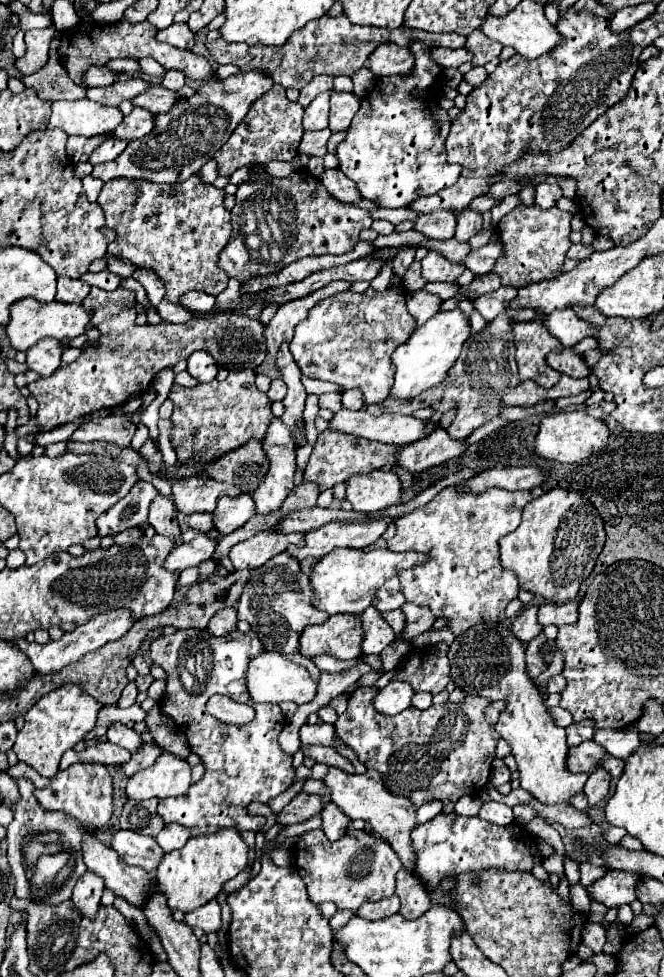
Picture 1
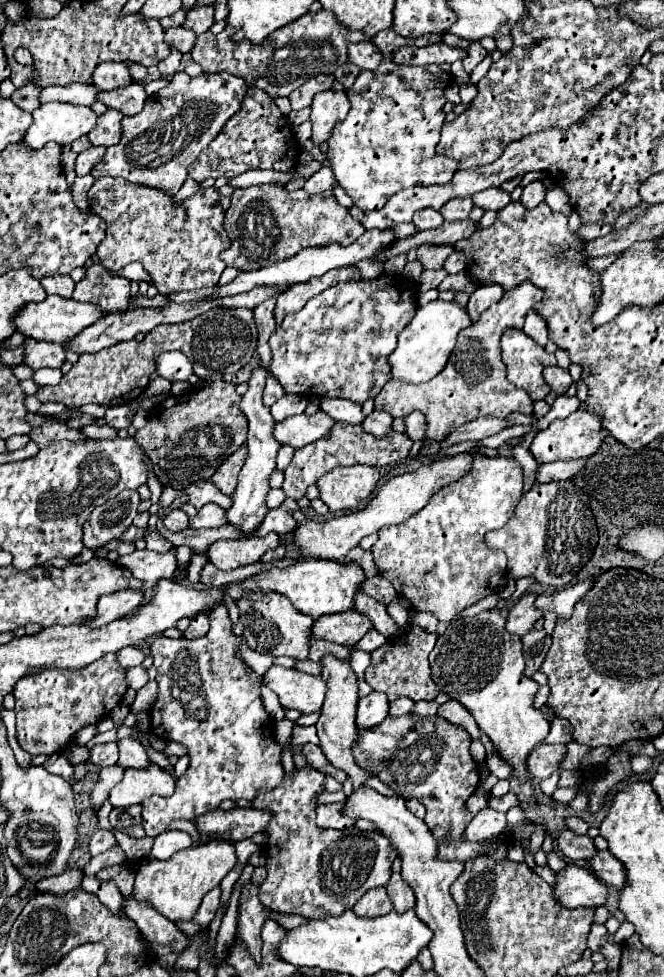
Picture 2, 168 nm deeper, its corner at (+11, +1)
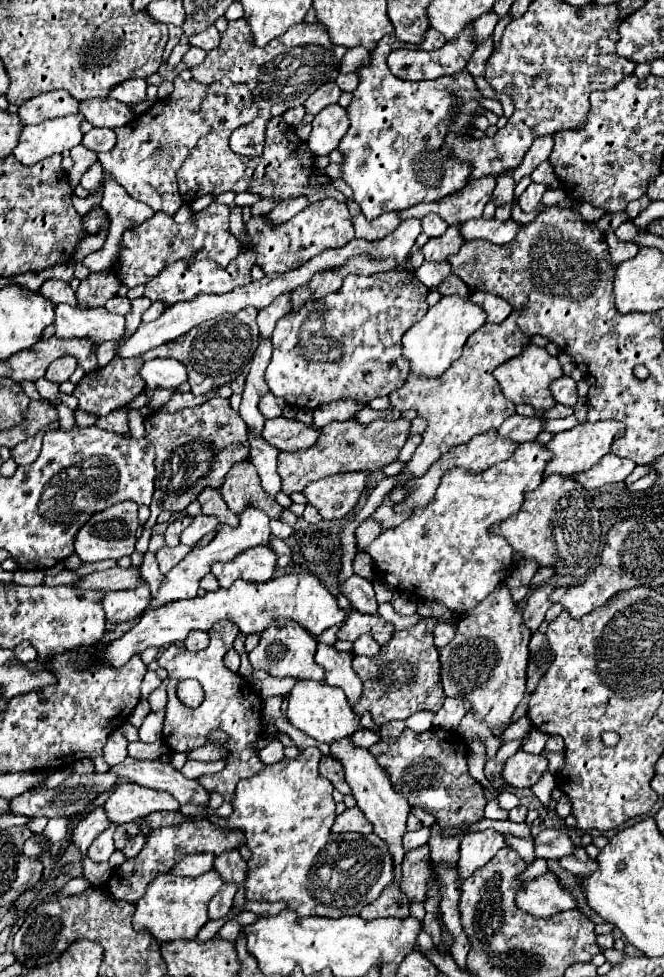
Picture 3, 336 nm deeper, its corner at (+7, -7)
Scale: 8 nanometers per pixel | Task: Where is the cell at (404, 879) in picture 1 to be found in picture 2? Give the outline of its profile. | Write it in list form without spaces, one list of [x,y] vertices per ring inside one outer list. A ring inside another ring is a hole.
[[[395,859],[393,867],[391,867],[391,879],[387,883],[387,893],[393,901],[393,907],[397,913],[405,913],[407,909],[415,907],[415,897],[413,891],[409,889],[409,885],[405,885],[405,881],[401,881],[401,861]]]

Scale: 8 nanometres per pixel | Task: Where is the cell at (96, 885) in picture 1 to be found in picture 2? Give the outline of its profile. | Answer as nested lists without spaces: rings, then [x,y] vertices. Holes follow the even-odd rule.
[[[71,867],[67,871],[63,871],[61,875],[57,877],[45,877],[37,883],[37,889],[41,893],[51,893],[51,895],[65,895],[73,889],[77,889],[81,885],[81,879],[83,879],[83,869],[79,867]]]

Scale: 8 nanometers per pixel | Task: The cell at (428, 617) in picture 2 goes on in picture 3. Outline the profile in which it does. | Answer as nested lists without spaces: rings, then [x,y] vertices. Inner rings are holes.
[[[447,623],[435,625],[435,647],[437,649],[443,649],[453,637],[455,637],[455,625],[447,625]]]

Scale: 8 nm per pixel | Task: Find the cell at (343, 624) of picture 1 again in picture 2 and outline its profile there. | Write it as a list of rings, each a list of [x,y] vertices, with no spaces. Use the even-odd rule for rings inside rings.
[[[349,609],[345,613],[333,613],[333,615],[319,617],[311,627],[311,639],[333,641],[333,643],[353,649],[355,643],[369,629],[373,629],[373,623],[365,615],[357,613],[355,609]]]

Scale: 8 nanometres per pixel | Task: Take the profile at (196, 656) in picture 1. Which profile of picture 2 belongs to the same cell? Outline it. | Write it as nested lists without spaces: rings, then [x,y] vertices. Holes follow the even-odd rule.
[[[227,615],[227,635],[219,635],[219,639],[213,635],[201,637],[201,639],[169,639],[169,637],[157,637],[151,645],[153,665],[157,669],[157,683],[159,693],[157,701],[153,703],[153,709],[149,713],[151,717],[151,731],[167,741],[175,741],[187,747],[189,757],[189,769],[179,779],[179,785],[171,797],[149,797],[143,805],[143,829],[149,837],[155,837],[157,833],[163,833],[169,823],[177,819],[185,819],[195,823],[197,817],[215,811],[221,801],[225,799],[245,799],[245,797],[257,797],[259,791],[271,791],[277,785],[281,785],[285,773],[281,765],[281,747],[275,741],[275,721],[269,717],[267,723],[267,711],[261,699],[261,677],[241,659],[239,645],[243,643],[243,637],[233,635],[231,631],[231,619]]]

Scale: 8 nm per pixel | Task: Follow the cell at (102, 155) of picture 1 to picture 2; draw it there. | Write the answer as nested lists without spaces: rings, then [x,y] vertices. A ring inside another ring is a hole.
[[[91,147],[91,149],[81,151],[79,157],[77,157],[75,173],[77,175],[87,175],[93,169],[93,165],[103,159],[103,155],[105,155],[105,147]]]

